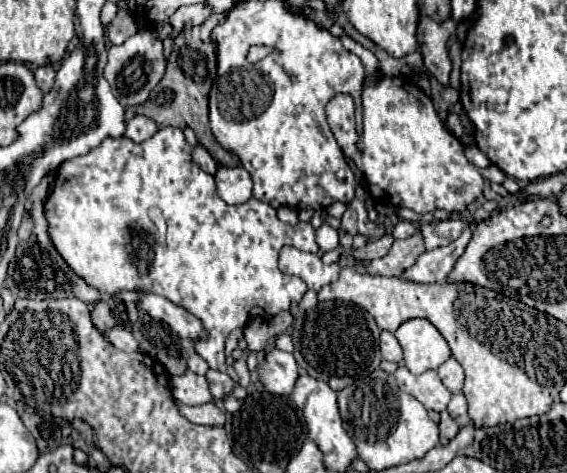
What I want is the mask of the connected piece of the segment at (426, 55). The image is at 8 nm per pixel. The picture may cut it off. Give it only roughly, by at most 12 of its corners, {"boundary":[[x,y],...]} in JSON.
{"boundary":[[419,18],[425,66],[445,86],[451,72],[447,40],[457,22]]}

